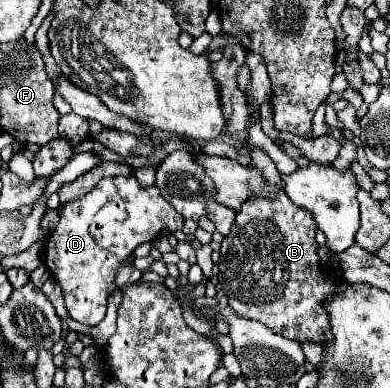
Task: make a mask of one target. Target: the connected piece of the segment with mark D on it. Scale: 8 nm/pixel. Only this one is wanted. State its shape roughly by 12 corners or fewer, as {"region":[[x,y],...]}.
{"region":[[133,176],[67,202],[45,264],[97,326],[121,262],[181,214]]}

